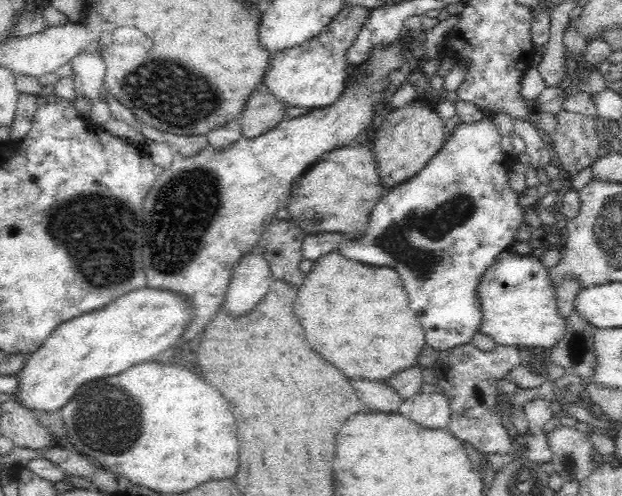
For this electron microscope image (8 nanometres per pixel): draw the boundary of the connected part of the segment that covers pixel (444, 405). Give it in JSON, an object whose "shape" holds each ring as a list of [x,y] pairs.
{"shape":[[[417,393],[412,399],[410,421],[427,429],[446,429],[450,423],[449,400],[441,393]]]}

